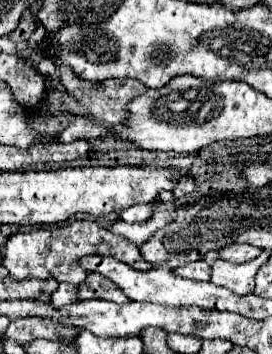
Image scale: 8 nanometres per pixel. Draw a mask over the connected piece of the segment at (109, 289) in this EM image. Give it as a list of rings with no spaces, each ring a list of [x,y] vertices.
[[[93,274],[87,278],[87,282],[83,282],[79,286],[79,298],[87,300],[87,298],[101,298],[101,300],[111,300],[115,304],[127,304],[131,302],[123,290],[119,286],[115,286],[109,278],[101,276],[101,274]]]

